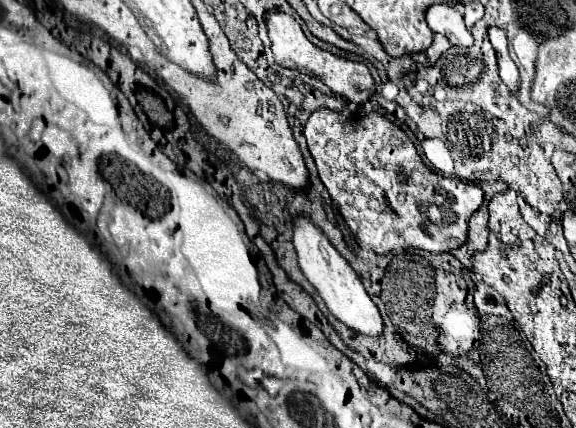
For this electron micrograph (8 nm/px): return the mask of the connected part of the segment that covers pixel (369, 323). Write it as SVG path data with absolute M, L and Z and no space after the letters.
M295 219L293 245L297 249L299 267L301 267L303 275L317 289L319 297L325 301L325 305L333 313L333 317L339 319L345 327L349 327L355 333L375 337L375 339L381 337L383 335L383 319L381 319L377 305L371 301L359 275L339 255L339 251L329 243L329 239L323 235L323 231L317 225L313 225L309 219Z

